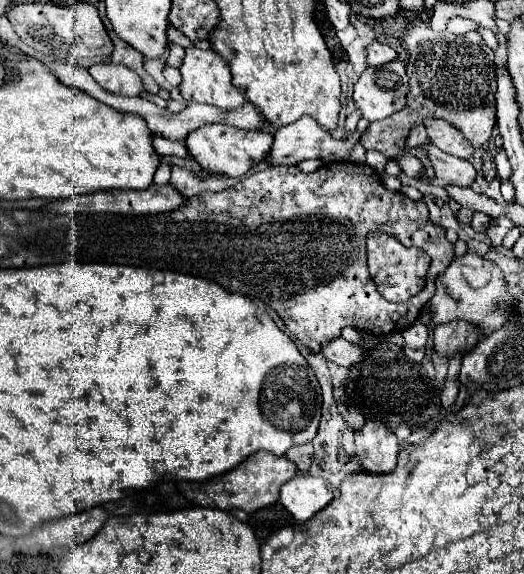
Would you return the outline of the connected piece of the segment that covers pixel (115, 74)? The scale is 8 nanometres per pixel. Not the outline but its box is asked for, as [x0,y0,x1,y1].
[89,62,143,96]

